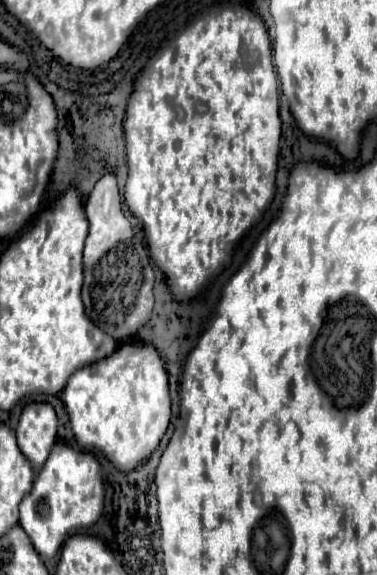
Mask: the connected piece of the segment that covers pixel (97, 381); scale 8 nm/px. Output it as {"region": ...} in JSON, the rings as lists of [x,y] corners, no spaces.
{"region":[[[122,342],[108,358],[76,370],[76,374],[72,374],[66,388],[62,390],[62,400],[66,404],[76,442],[86,450],[102,450],[106,458],[124,472],[138,466],[156,450],[170,422],[168,374],[158,350],[152,344],[144,342]]]}

